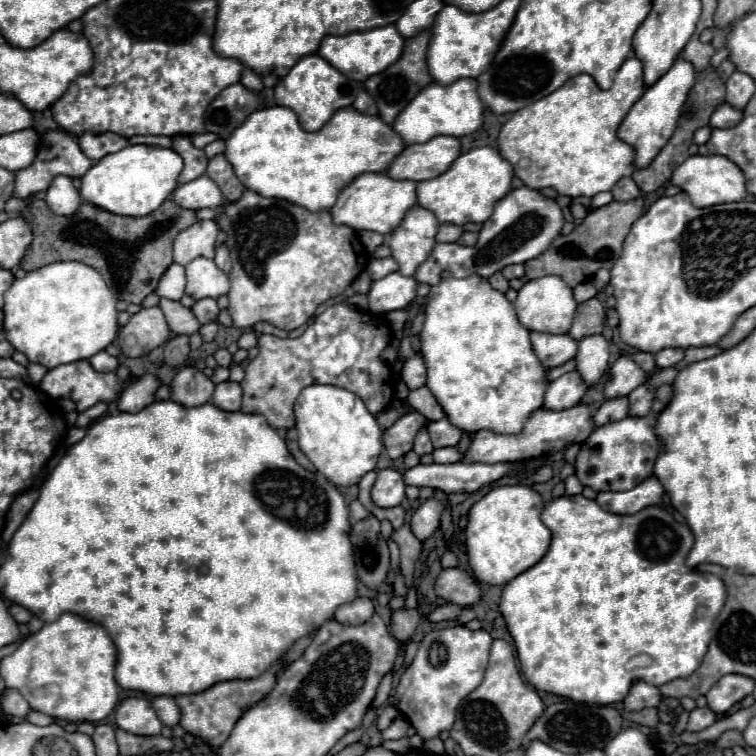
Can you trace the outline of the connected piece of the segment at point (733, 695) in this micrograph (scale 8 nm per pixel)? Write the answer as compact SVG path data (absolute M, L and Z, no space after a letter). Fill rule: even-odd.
M727 674L725 678L721 678L709 692L707 692L707 702L709 708L717 714L727 712L733 704L741 702L745 696L753 694L755 688L755 680L749 676L741 676L741 674Z

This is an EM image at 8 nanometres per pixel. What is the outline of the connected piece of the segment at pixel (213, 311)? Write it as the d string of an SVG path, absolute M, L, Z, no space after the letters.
M203 298L203 300L197 300L195 306L191 308L191 312L195 314L195 318L199 320L199 324L209 324L209 322L215 322L217 316L219 316L219 308L217 308L217 302L213 298Z

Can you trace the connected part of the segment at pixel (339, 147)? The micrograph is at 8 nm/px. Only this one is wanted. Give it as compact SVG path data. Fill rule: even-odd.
M287 106L255 110L227 138L225 158L239 182L265 196L303 206L307 210L329 210L343 186L363 172L385 172L389 162L405 148L403 140L381 122L379 116L357 114L351 106L337 110L317 132L301 130L297 116Z

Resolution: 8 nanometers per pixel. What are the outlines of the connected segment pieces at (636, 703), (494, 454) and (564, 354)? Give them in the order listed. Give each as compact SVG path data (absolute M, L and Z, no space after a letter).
M635 682L629 690L629 694L625 696L623 700L623 708L625 710L631 710L631 712L637 712L637 710L643 710L647 706L659 706L661 702L661 692L657 686L651 686L647 682Z
M577 404L569 410L535 410L527 422L523 424L523 430L519 434L493 434L489 430L479 430L467 452L463 454L463 462L481 462L481 464L497 464L497 462L515 462L515 460L531 460L539 458L541 454L549 454L553 450L559 450L571 442L583 442L593 432L593 420L589 416L589 410L585 404Z
M531 332L531 346L541 360L543 368L557 368L569 362L577 352L577 342L569 334L543 334Z

